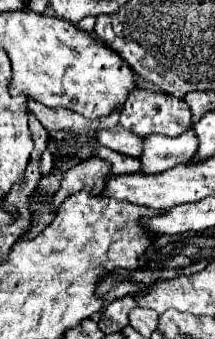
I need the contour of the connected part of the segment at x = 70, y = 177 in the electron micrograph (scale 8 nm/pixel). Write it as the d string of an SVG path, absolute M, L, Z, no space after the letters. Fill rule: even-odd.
M88 158L80 164L76 164L72 170L68 170L60 182L60 190L54 194L52 198L52 206L58 208L70 194L82 190L82 188L90 188L94 194L100 192L100 186L104 186L104 178L108 178L108 174L112 174L110 164L102 162L100 158Z

